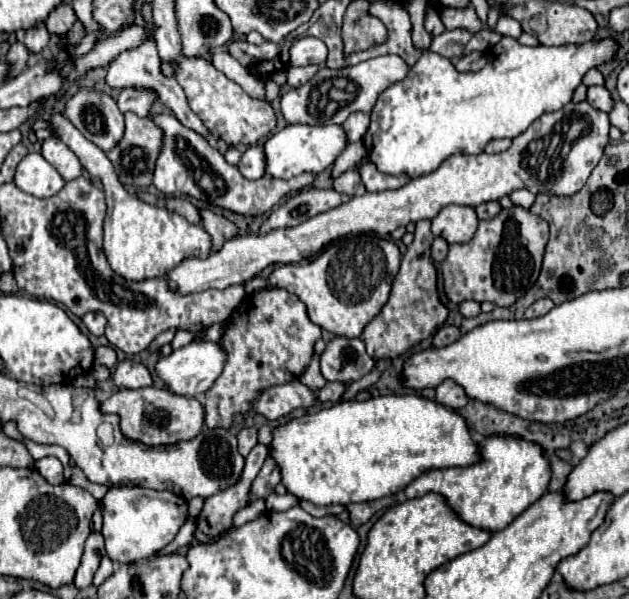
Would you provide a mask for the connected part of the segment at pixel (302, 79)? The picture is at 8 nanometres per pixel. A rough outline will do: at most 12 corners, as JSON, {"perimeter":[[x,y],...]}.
{"perimeter":[[290,67],[287,85],[301,87],[319,67]]}

